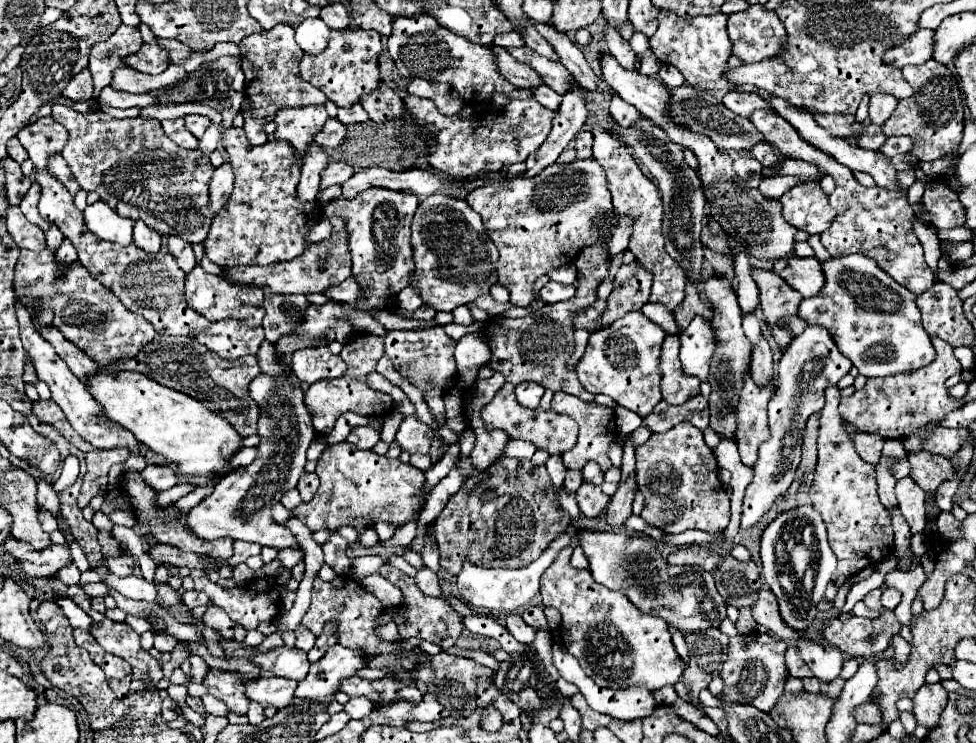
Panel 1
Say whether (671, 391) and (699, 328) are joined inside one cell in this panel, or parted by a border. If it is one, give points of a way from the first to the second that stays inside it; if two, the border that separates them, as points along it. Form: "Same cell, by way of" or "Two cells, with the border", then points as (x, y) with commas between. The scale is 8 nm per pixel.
Two cells, with the border (680, 331), (681, 347), (679, 350), (679, 358), (682, 362), (684, 373), (693, 374), (693, 376), (700, 378), (701, 381)

